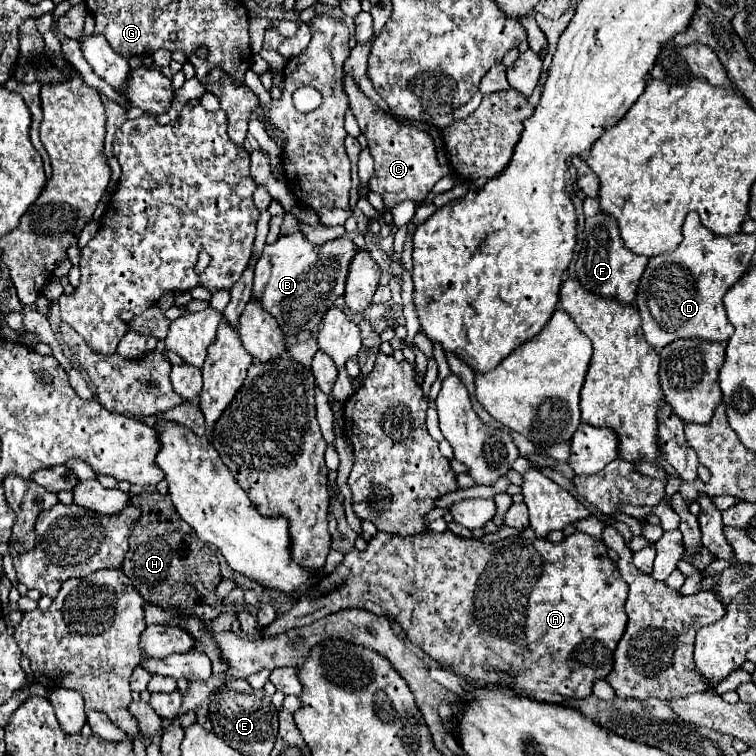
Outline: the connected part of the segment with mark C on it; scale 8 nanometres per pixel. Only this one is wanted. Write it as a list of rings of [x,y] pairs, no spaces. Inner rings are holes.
[[[351,74],[345,76],[345,92],[349,96],[351,112],[357,118],[359,128],[367,138],[369,152],[375,160],[375,176],[369,180],[369,190],[377,192],[387,208],[393,208],[403,200],[423,202],[431,192],[431,188],[437,184],[437,180],[441,180],[451,172],[449,166],[439,164],[433,138],[425,130],[417,126],[405,126],[393,120],[389,114],[385,114],[373,100],[369,100],[359,90]]]

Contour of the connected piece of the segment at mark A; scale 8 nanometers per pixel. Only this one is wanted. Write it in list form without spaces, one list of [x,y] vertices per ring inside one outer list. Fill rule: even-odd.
[[[429,530],[405,538],[377,532],[367,544],[367,550],[347,552],[337,570],[325,576],[319,586],[341,588],[331,590],[321,598],[299,598],[289,612],[277,616],[275,622],[263,628],[263,636],[279,636],[291,628],[307,626],[345,608],[365,608],[373,614],[393,616],[415,646],[435,662],[451,666],[459,676],[489,688],[507,680],[511,688],[527,694],[555,692],[565,698],[587,698],[593,682],[607,678],[611,672],[615,646],[627,626],[623,608],[629,586],[609,558],[605,542],[583,532],[563,538],[559,544],[545,538],[527,540],[521,536],[483,544],[473,538],[461,540],[451,530],[443,534]],[[489,672],[503,672],[509,676],[487,676]]]

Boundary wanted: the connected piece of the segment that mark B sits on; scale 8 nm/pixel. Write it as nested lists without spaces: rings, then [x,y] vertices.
[[[303,232],[279,236],[277,242],[265,244],[253,282],[253,298],[277,318],[285,338],[297,336],[301,330],[315,330],[325,312],[343,296],[345,280],[357,248],[349,236],[341,236],[323,244],[307,242]]]

